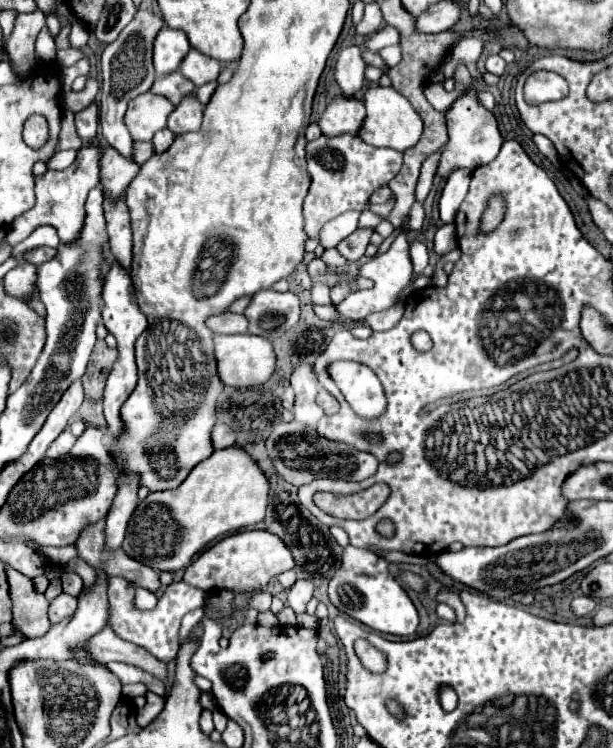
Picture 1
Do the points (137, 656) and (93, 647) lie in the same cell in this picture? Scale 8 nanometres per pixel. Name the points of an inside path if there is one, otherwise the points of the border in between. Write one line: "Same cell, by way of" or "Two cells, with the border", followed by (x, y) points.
Same cell, by way of (121, 647)

